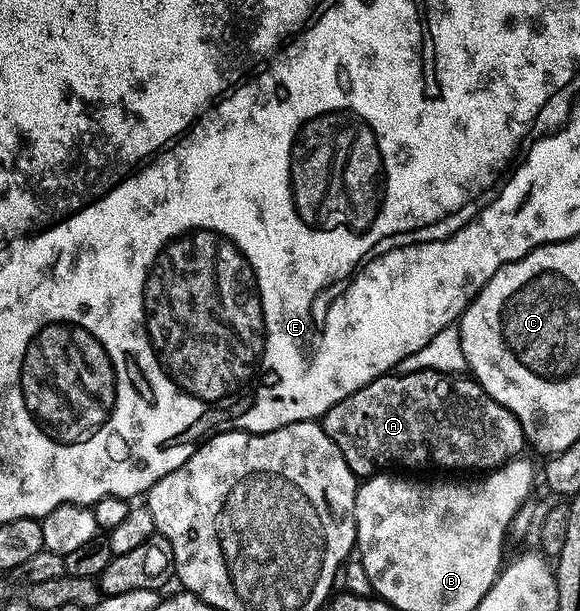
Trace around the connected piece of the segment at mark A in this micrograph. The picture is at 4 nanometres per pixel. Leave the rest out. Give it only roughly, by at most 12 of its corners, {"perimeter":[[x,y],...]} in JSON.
{"perimeter":[[385,375],[320,425],[362,481],[528,447],[478,382]]}

